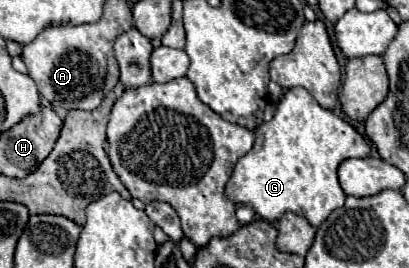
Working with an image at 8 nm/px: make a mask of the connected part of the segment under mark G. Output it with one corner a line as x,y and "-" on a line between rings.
291,88
281,98
277,112
271,122
263,122
255,130
255,144
233,168
233,174
225,186
225,194
235,206
251,206
255,214
267,222
277,222
285,212
307,218
311,226
319,226
333,210
345,204
345,192
337,180
337,166
345,158
365,158
369,156
371,146
367,140
343,118
335,116
331,110
321,108
305,88

